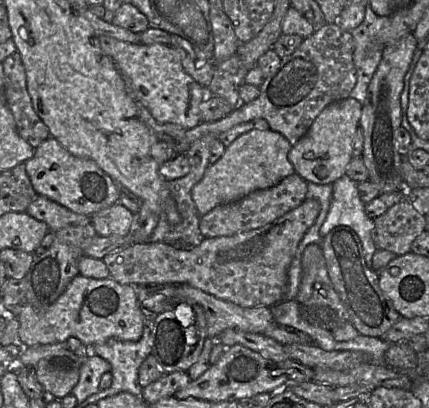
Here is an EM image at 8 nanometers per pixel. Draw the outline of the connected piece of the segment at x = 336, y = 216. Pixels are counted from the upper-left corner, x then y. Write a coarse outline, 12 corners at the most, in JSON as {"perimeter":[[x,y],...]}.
{"perimeter":[[347,174],[332,184],[330,209],[319,233],[351,228],[366,266],[378,250],[358,184]]}

